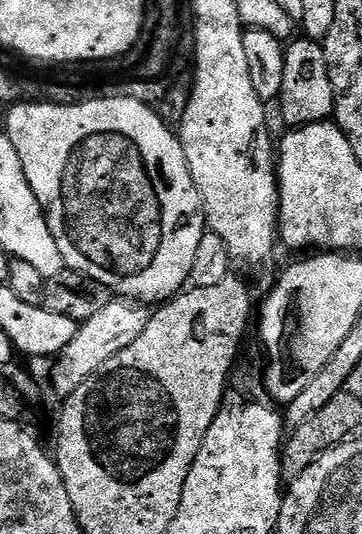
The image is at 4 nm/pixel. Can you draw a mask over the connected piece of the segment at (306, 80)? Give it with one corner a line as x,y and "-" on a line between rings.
295,37
286,44
285,78
281,80
278,107
284,121
288,123
286,126
291,129
325,123
334,116
333,81
329,81
329,65
325,61
322,42
306,37

